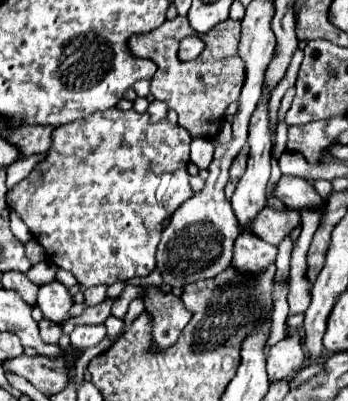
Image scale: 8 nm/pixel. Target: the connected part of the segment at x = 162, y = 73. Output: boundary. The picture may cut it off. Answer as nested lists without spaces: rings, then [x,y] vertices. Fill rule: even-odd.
[[[176,17],[172,21],[164,21],[158,29],[136,35],[128,41],[130,51],[136,57],[152,59],[158,65],[156,75],[152,77],[152,95],[174,109],[178,113],[178,125],[182,125],[192,137],[212,137],[222,127],[224,109],[238,99],[242,81],[244,81],[244,63],[238,57],[236,45],[240,39],[240,21],[226,19],[218,23],[208,33],[194,33],[190,29],[188,17]],[[186,35],[198,35],[206,47],[200,57],[194,61],[182,63],[178,59],[178,43]]]

